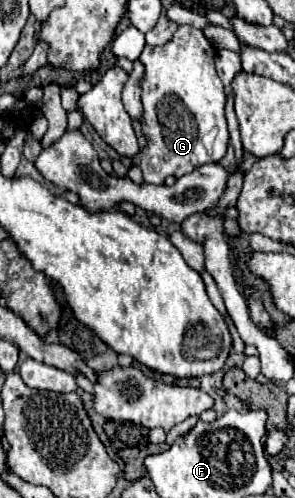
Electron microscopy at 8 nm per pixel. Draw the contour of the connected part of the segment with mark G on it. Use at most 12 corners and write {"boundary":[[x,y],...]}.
{"boundary":[[181,25],[145,45],[147,183],[229,145],[217,49]]}

